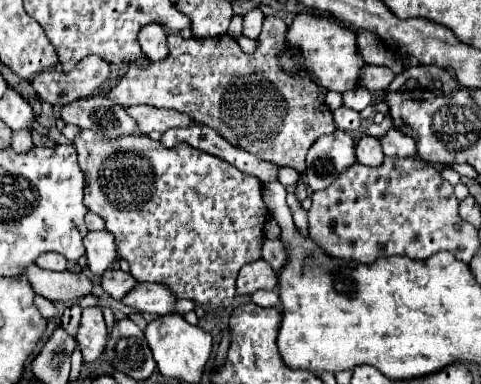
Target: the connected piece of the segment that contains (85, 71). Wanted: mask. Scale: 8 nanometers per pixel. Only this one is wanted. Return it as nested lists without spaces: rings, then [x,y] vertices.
[[[100,57],[82,59],[70,73],[42,71],[32,79],[32,85],[42,101],[50,105],[68,105],[72,101],[96,95],[98,87],[110,75],[110,65]]]

